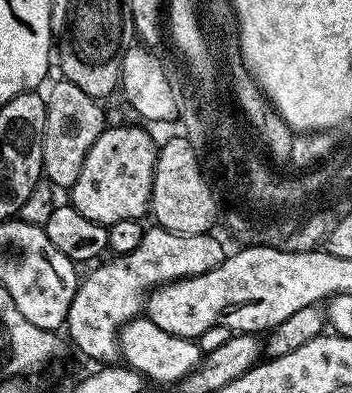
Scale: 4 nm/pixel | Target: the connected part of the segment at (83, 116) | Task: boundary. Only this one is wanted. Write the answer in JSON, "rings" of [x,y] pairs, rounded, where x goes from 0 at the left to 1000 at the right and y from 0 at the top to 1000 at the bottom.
{"rings":[[[145,206],[142,232],[125,239],[131,293],[119,338],[119,440],[128,461],[156,478],[196,478],[216,468],[216,448],[227,448],[227,427],[239,427],[239,397],[250,397],[250,377],[273,366],[304,316],[290,282],[293,262],[281,252],[250,244],[250,234],[216,224],[216,214],[162,206]]]}

